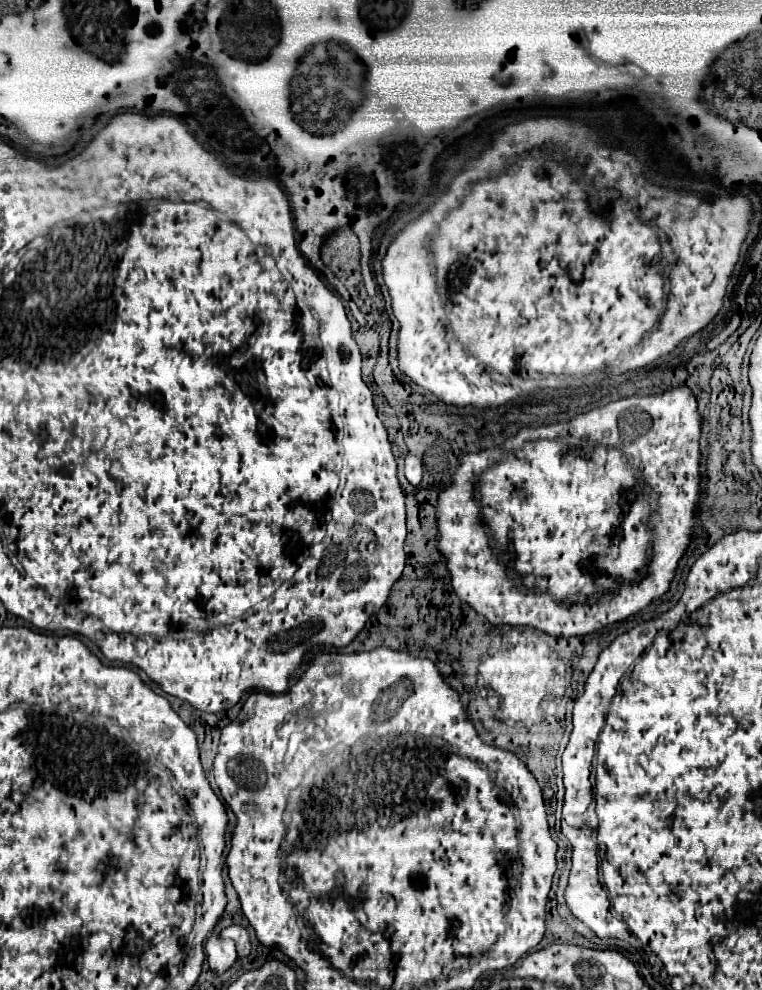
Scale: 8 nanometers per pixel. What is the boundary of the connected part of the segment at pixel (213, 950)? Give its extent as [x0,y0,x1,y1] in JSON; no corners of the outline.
[204,934,236,974]

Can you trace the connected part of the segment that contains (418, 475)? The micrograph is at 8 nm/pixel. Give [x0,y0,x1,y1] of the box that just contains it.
[404,454,423,486]

